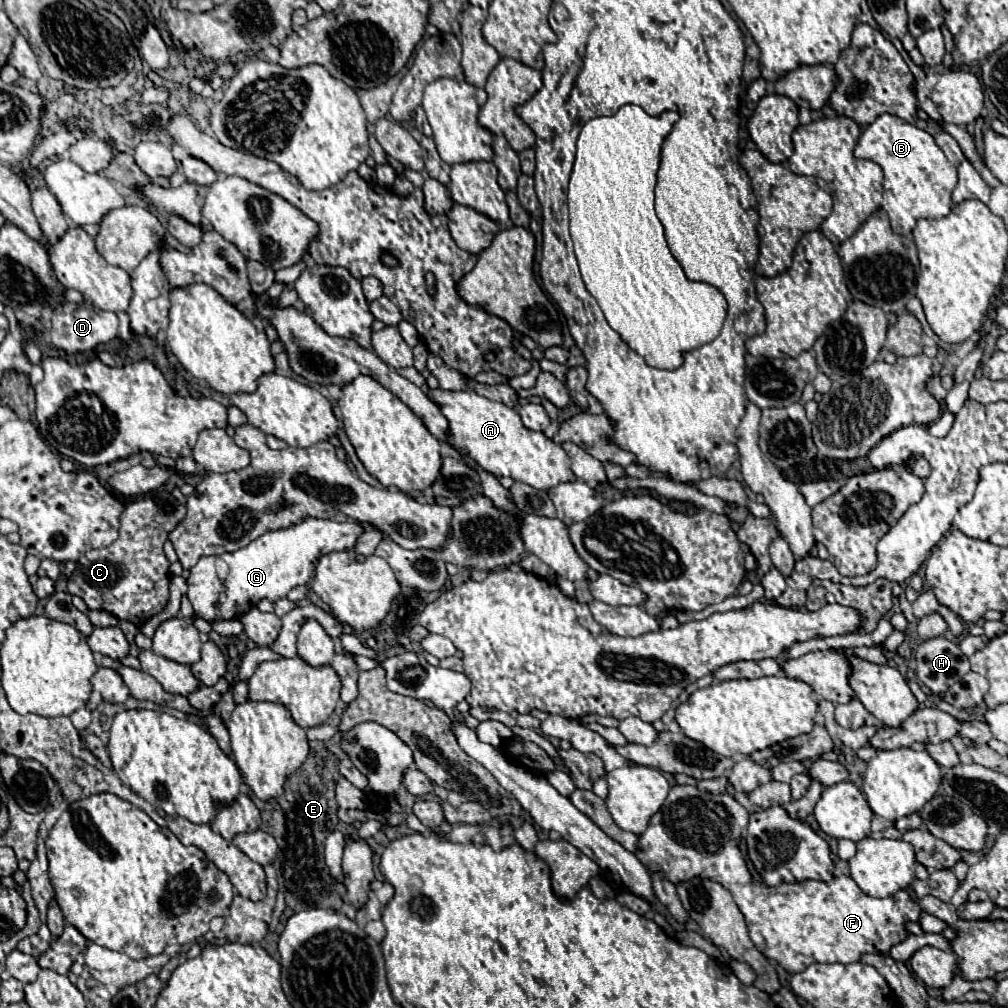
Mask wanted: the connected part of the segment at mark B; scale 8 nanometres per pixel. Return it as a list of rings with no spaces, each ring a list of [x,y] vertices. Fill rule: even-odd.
[[[880,115],[868,125],[854,149],[860,159],[878,163],[884,171],[884,203],[882,209],[888,213],[892,231],[898,235],[910,235],[918,219],[940,219],[952,209],[952,189],[956,187],[956,167],[948,163],[934,137],[916,125],[896,117]]]

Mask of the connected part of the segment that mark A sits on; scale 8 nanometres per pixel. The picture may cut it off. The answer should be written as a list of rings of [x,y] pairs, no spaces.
[[[438,387],[430,389],[426,395],[440,407],[442,415],[448,419],[446,443],[454,447],[464,459],[474,461],[480,469],[492,473],[494,477],[512,477],[514,481],[522,481],[534,489],[544,491],[564,481],[576,481],[564,449],[558,443],[550,441],[544,433],[526,429],[516,409],[480,397],[470,389],[444,391]]]

